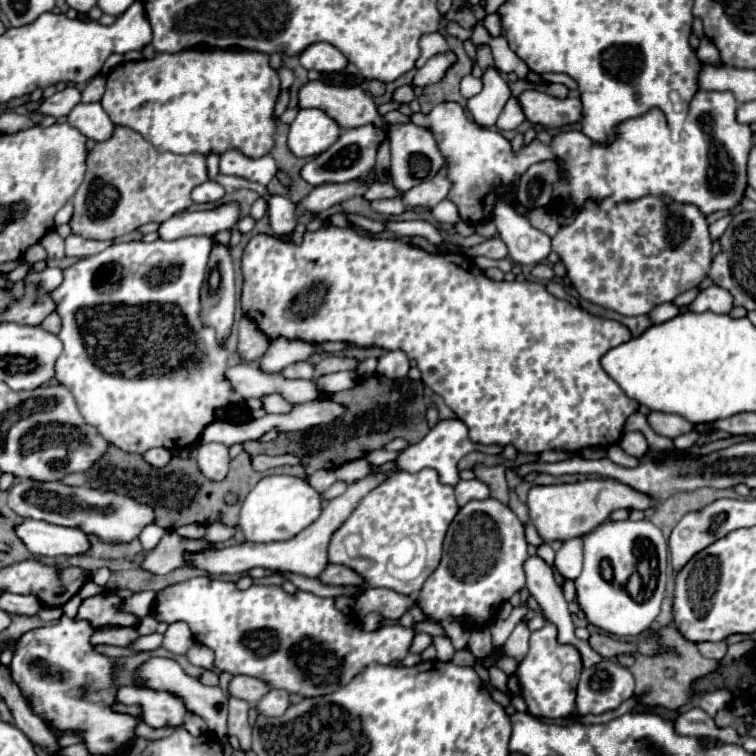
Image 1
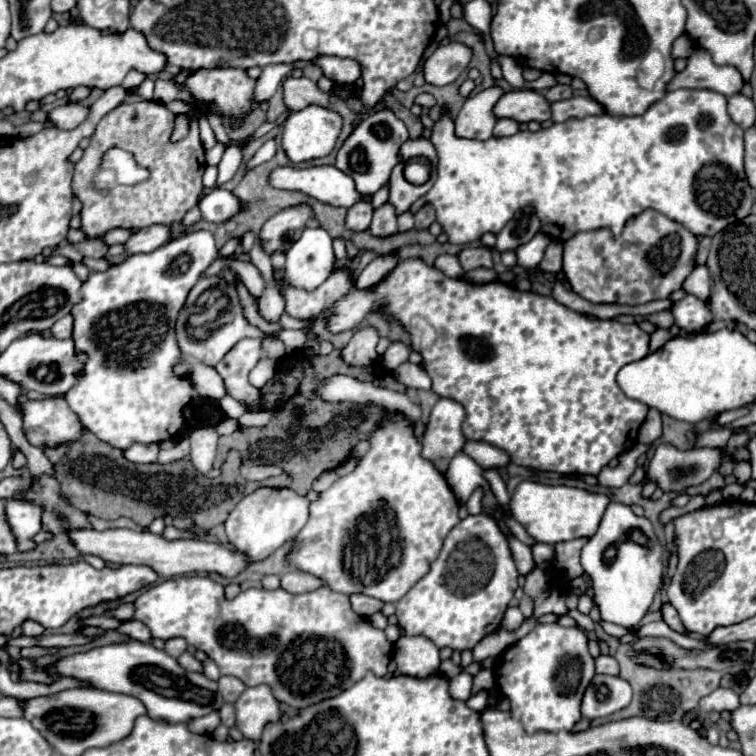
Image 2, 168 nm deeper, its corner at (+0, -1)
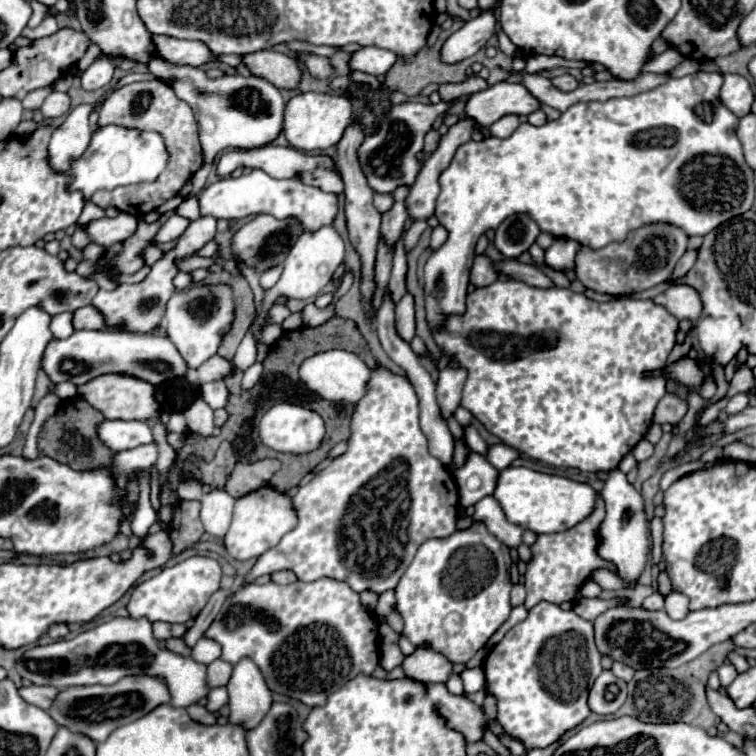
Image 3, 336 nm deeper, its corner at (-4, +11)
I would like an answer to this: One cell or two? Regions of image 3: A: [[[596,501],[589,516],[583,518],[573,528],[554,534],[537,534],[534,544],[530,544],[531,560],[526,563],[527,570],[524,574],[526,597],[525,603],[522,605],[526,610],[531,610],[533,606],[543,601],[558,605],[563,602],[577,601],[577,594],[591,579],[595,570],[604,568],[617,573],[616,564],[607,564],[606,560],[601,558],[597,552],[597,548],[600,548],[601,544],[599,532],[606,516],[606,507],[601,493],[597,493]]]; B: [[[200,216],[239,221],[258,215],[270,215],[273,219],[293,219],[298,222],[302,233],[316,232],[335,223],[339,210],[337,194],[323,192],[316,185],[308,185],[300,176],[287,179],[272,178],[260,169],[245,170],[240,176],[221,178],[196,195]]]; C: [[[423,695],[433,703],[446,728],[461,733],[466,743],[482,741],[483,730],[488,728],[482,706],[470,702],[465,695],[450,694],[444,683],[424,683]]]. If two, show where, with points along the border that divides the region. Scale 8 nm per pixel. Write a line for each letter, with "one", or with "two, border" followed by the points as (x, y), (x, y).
A: one
B: one
C: one

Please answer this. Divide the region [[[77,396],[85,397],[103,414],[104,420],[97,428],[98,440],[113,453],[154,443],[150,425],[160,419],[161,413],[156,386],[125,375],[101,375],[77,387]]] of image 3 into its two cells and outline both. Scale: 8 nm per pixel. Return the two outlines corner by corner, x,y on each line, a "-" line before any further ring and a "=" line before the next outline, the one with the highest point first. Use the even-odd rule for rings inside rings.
101,375
77,387
77,396
85,397
108,420
141,420
153,423
160,419
160,405
156,400
156,386
125,375
=
104,419
97,428
98,440
112,450
132,450
154,443
150,423
141,420

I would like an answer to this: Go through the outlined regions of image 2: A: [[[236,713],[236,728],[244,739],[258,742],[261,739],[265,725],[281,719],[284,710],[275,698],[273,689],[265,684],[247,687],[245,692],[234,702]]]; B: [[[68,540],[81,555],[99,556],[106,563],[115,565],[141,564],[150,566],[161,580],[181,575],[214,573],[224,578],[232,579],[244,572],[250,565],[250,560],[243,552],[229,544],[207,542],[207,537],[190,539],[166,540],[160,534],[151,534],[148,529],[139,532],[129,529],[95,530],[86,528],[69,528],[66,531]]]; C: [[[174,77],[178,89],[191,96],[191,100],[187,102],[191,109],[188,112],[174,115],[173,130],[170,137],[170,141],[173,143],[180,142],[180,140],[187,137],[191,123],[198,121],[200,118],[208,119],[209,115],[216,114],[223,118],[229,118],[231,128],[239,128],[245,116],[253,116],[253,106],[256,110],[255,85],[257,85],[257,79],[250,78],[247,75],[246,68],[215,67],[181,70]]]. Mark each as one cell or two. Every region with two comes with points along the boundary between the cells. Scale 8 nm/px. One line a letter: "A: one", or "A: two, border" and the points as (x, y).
A: one
B: one
C: one

